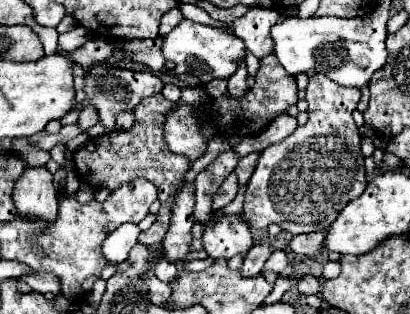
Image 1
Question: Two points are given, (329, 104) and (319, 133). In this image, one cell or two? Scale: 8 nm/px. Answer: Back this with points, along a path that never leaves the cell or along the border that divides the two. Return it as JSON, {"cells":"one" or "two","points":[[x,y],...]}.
{"cells":"one","points":[[321,131]]}

